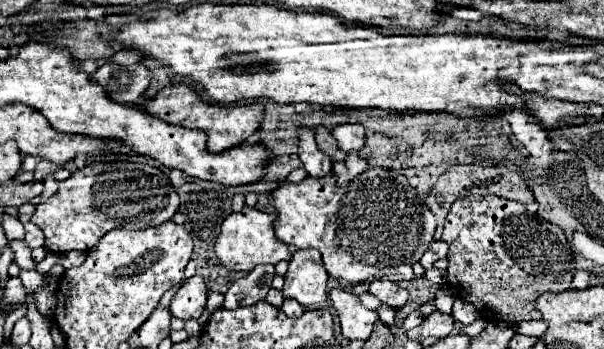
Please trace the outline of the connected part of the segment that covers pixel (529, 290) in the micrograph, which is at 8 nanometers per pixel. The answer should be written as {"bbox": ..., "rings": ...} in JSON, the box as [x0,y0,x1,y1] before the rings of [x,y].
{"bbox":[442,196,576,326],"rings":[[[466,196],[452,204],[444,224],[442,240],[450,246],[448,252],[448,288],[454,298],[476,306],[478,314],[488,322],[506,322],[510,326],[522,320],[542,320],[534,302],[544,292],[564,292],[572,288],[576,270],[574,252],[562,228],[528,212],[524,204],[496,196]]]}

